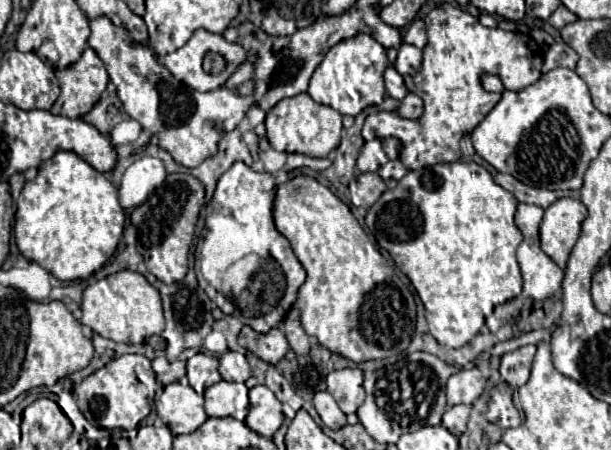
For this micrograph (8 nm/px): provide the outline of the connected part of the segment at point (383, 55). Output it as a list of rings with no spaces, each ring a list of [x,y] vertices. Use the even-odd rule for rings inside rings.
[[[359,32],[353,38],[347,38],[335,44],[323,58],[323,62],[315,68],[307,94],[319,102],[335,108],[341,114],[357,116],[367,106],[377,106],[385,98],[383,72],[389,66],[387,50],[371,36]]]

